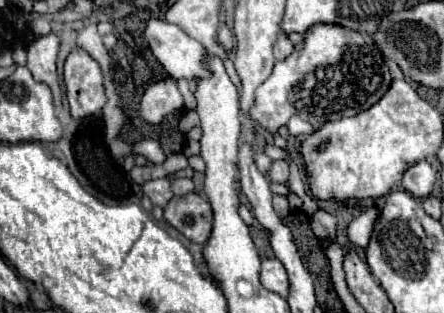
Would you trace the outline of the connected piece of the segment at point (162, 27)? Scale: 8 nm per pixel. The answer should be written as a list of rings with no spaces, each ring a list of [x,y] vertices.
[[[151,18],[145,26],[145,38],[151,52],[169,72],[171,78],[207,78],[211,72],[203,66],[205,50],[195,38],[185,34],[179,26],[165,20]]]

